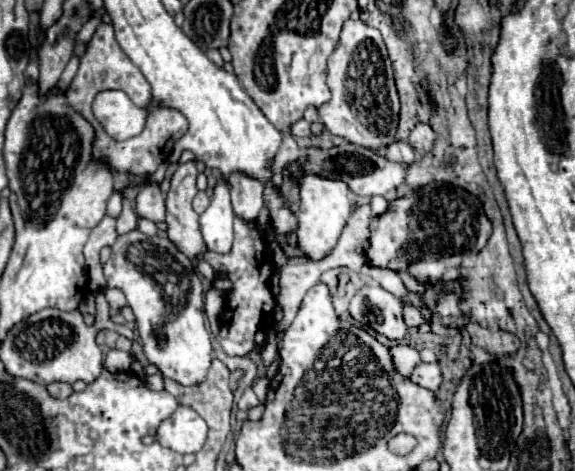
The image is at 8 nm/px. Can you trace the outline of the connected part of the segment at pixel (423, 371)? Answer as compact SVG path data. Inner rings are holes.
M420 362L420 366L414 368L414 372L408 376L414 384L422 386L422 388L428 388L432 392L436 392L442 384L442 372L436 364L426 364L426 362Z

